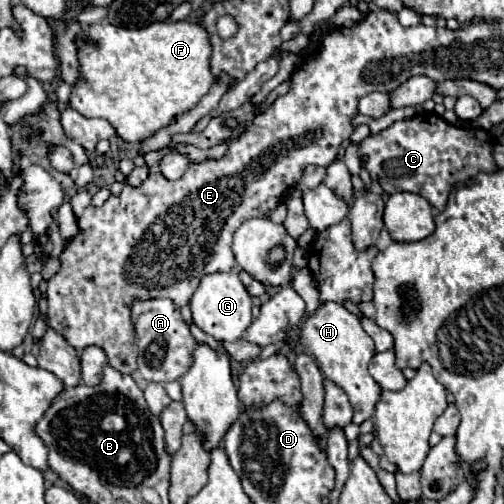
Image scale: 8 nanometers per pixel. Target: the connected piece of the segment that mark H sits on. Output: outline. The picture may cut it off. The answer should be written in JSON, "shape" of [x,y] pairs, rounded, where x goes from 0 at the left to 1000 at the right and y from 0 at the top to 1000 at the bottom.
{"shape":[[[649,599],[629,611],[621,627],[609,627],[597,647],[597,671],[609,702],[625,710],[645,750],[661,754],[673,770],[685,774],[700,806],[700,837],[716,841],[744,821],[744,806],[756,790],[756,766],[732,742],[732,718],[744,702],[736,671],[716,651],[708,627],[700,627],[685,607]]]}

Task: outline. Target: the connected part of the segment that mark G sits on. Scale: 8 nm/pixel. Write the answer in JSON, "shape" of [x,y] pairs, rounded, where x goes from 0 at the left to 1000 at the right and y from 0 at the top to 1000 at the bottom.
{"shape":[[[470,536],[454,540],[431,540],[431,544],[407,544],[399,552],[395,571],[387,575],[379,591],[379,619],[383,639],[415,667],[423,667],[435,679],[466,679],[482,667],[482,659],[498,643],[498,587],[478,560],[478,548]]]}

